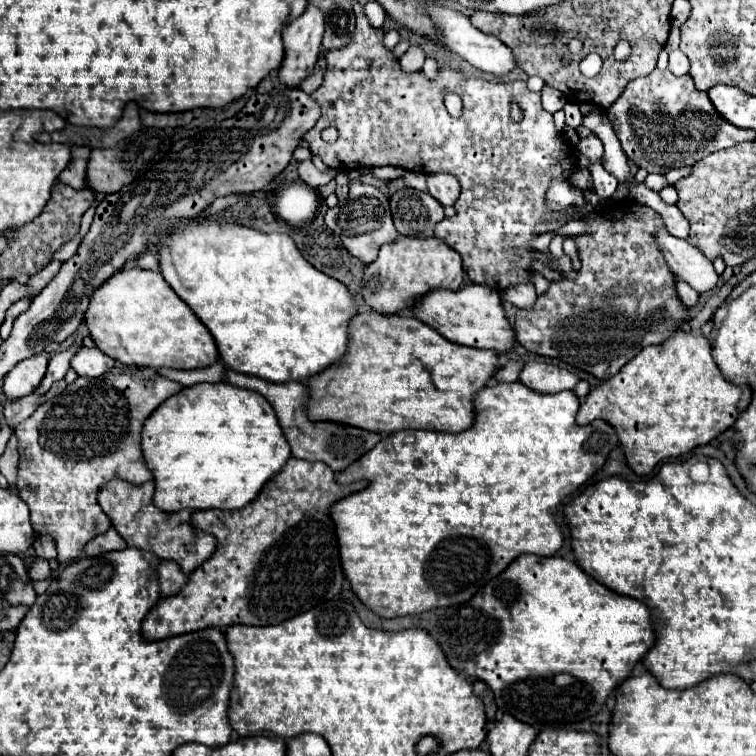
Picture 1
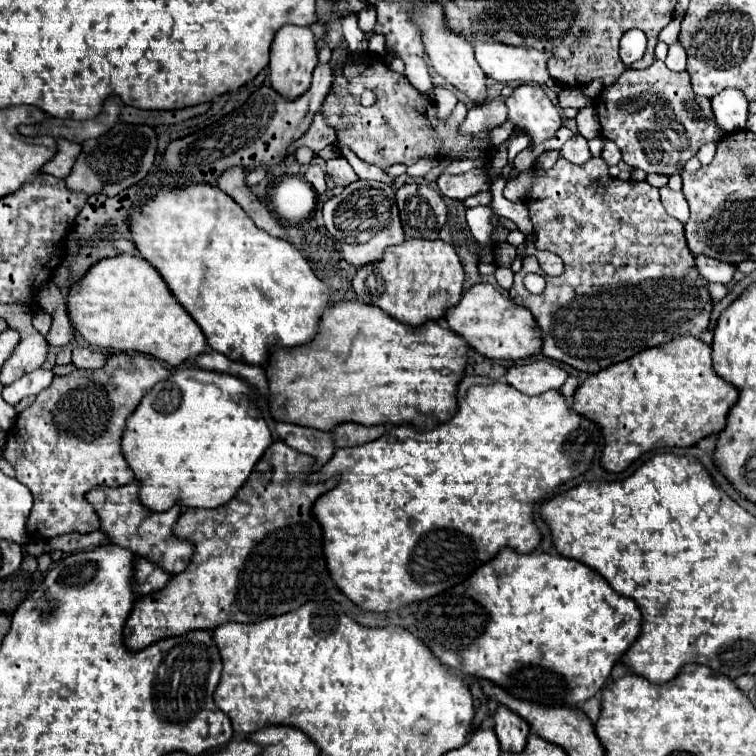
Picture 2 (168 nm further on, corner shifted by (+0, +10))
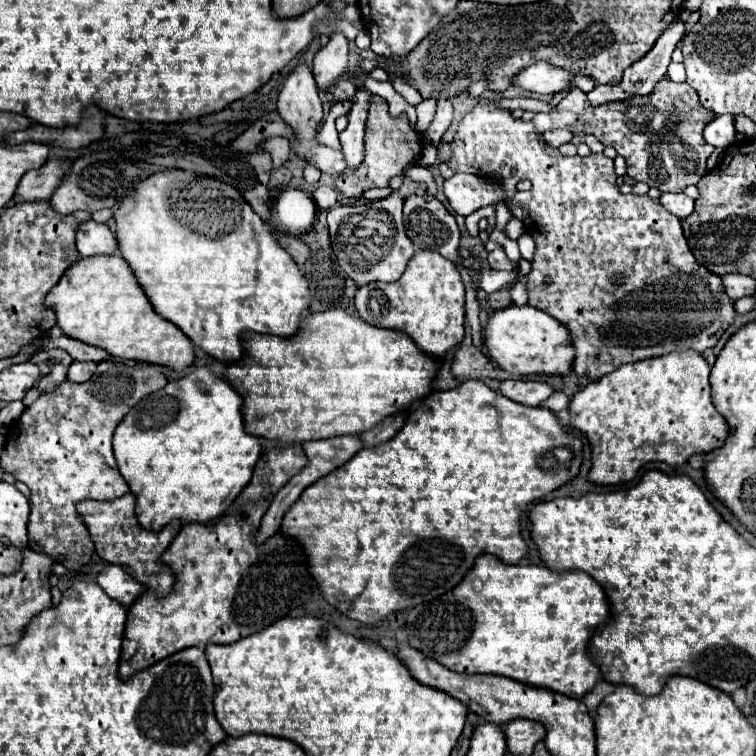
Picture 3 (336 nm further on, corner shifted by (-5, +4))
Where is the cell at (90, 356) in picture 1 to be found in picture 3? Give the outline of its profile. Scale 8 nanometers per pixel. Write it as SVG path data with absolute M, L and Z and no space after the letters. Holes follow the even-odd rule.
M74 361L68 369L68 379L74 383L88 381L96 373L96 363L94 361Z

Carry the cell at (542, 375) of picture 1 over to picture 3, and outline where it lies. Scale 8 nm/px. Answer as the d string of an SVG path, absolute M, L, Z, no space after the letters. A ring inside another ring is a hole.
M506 379L500 385L500 393L506 395L512 401L524 403L524 405L540 405L546 401L556 389L550 383L544 381L528 381L528 379Z

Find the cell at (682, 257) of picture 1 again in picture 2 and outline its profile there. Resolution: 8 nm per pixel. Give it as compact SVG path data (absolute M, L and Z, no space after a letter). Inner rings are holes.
M703 255L695 257L695 263L697 263L699 273L701 273L709 283L723 283L723 285L727 285L727 283L733 279L735 265L731 265L731 263L715 261L715 259L709 259L709 257L703 257Z

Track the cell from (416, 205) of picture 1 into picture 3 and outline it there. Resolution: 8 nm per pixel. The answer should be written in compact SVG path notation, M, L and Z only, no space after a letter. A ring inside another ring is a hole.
M410 195L404 201L404 227L406 227L406 235L416 245L416 249L432 249L450 261L458 261L458 247L460 247L458 225L454 217L448 213L448 209L436 197Z

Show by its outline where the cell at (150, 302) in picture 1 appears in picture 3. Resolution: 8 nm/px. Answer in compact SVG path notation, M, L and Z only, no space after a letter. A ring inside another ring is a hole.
M100 255L92 259L78 259L56 283L56 287L48 293L46 305L50 305L56 311L56 323L60 329L78 341L84 341L88 345L100 347L108 351L112 357L120 359L136 359L136 361L146 361L146 363L156 363L156 365L166 365L174 371L186 371L194 363L194 343L184 335L172 321L162 319L144 289L140 287L130 263L122 255Z

